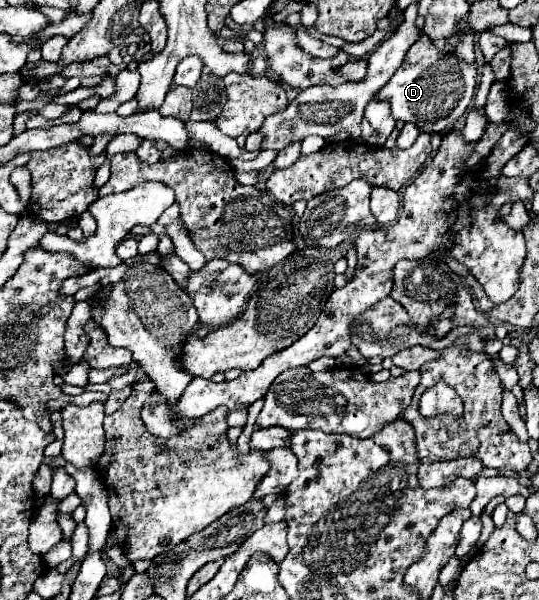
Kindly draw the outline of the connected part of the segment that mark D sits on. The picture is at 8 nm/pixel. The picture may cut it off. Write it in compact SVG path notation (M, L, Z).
M421 33L421 37L409 47L403 65L395 71L389 83L379 89L375 97L389 101L395 119L415 123L425 133L439 133L457 121L471 105L471 97L475 95L477 85L475 75L475 65L467 65L453 55L441 55L433 41Z

